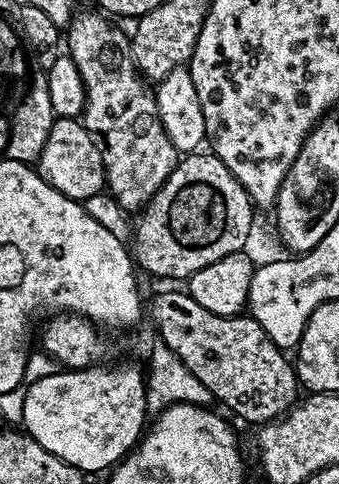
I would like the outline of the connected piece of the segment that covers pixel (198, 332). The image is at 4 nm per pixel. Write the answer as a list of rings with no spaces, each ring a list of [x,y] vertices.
[[[186,291],[156,294],[148,301],[148,317],[154,320],[160,340],[208,389],[213,400],[223,405],[223,410],[231,409],[246,421],[267,423],[289,413],[299,400],[300,382],[291,358],[289,361],[289,356],[272,343],[254,317],[212,315]]]

